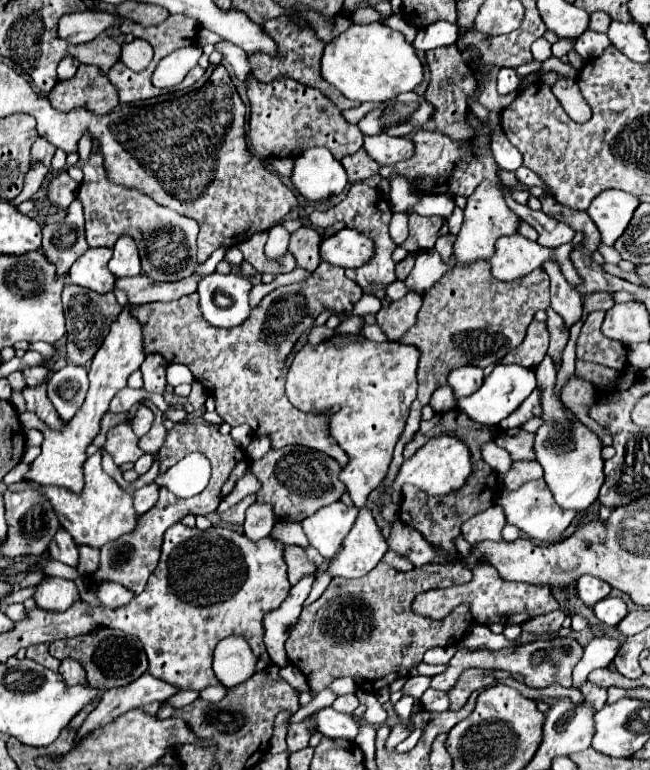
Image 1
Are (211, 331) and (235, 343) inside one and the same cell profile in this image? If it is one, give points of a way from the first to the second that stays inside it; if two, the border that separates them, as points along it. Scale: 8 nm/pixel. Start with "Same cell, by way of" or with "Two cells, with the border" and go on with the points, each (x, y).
Same cell, by way of (214, 347)

